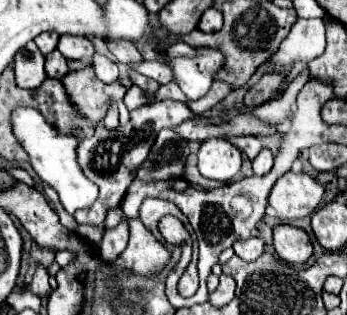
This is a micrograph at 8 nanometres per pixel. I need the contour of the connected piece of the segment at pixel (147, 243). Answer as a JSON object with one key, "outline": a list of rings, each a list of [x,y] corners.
{"outline":[[[128,218],[130,240],[126,250],[120,254],[112,266],[118,270],[130,268],[138,274],[150,274],[160,270],[170,258],[170,252],[148,232],[148,228],[140,222],[140,218]]]}

